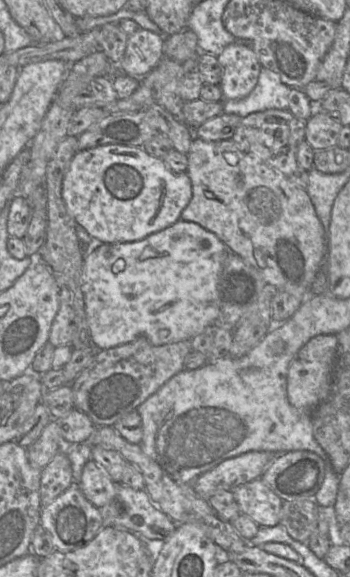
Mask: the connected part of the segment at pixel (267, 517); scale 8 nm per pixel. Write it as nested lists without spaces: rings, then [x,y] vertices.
[[[257,478],[232,489],[241,514],[250,517],[260,527],[280,524],[283,500],[262,480]]]

